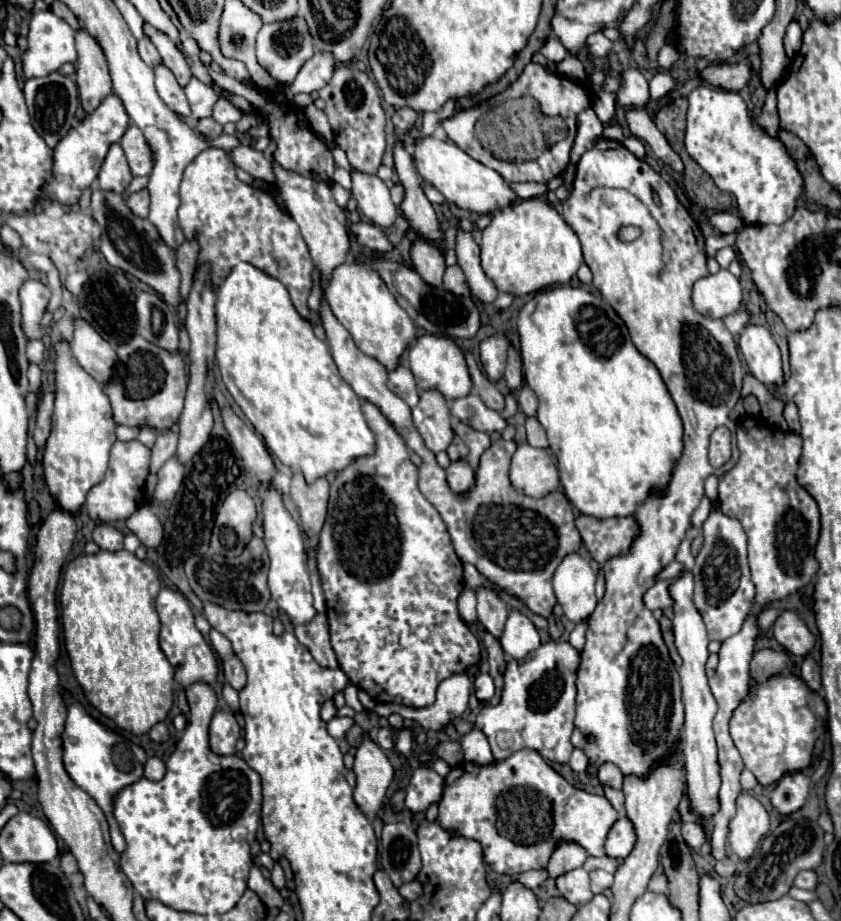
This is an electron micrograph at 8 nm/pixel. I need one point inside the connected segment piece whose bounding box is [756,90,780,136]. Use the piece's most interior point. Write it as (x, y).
(768, 119)

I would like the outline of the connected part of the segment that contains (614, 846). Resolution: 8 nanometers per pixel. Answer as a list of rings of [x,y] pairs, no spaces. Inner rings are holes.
[[[620,816],[610,828],[604,844],[604,852],[610,858],[626,858],[636,842],[636,834],[632,832],[632,822],[626,816]]]

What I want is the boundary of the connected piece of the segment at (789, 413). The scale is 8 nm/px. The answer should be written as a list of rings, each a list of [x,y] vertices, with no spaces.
[[[786,402],[786,408],[784,408],[784,418],[788,422],[788,428],[792,432],[800,432],[800,422],[798,422],[798,412],[796,412],[796,406],[792,402]]]

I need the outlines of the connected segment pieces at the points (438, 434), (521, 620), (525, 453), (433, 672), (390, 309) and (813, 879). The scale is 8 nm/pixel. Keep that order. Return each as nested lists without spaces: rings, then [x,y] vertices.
[[[420,392],[420,402],[412,409],[412,420],[432,452],[440,452],[450,446],[454,432],[450,428],[446,400],[440,396],[440,392]]]
[[[510,610],[500,644],[510,658],[522,660],[524,656],[528,656],[528,652],[540,646],[540,636],[538,636],[536,626],[524,614]]]
[[[520,444],[510,464],[512,486],[532,498],[542,498],[558,490],[558,468],[544,448]]]
[[[364,400],[362,412],[376,436],[376,452],[358,458],[336,474],[318,544],[318,570],[326,596],[332,648],[350,682],[368,692],[374,702],[424,708],[436,700],[436,688],[442,680],[480,662],[480,642],[460,618],[456,606],[464,590],[462,562],[452,548],[442,516],[418,490],[418,468],[410,460],[404,438],[374,404]]]
[[[344,262],[332,270],[330,282],[324,288],[326,304],[338,322],[352,334],[356,346],[368,356],[376,358],[388,370],[396,368],[402,352],[416,334],[416,326],[410,316],[396,304],[396,298],[388,292],[380,274],[366,262]]]
[[[804,870],[804,872],[800,872],[800,874],[796,876],[796,880],[794,880],[794,886],[804,888],[804,890],[814,890],[816,884],[818,884],[818,876],[816,876],[814,870]]]

